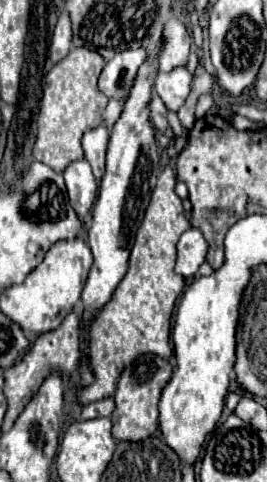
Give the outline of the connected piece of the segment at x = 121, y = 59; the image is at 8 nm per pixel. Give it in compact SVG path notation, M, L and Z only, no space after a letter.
M126 49L118 53L112 61L106 63L106 67L100 73L98 87L102 93L106 93L110 99L126 101L130 95L130 89L134 85L138 67L146 61L146 51L140 49Z

